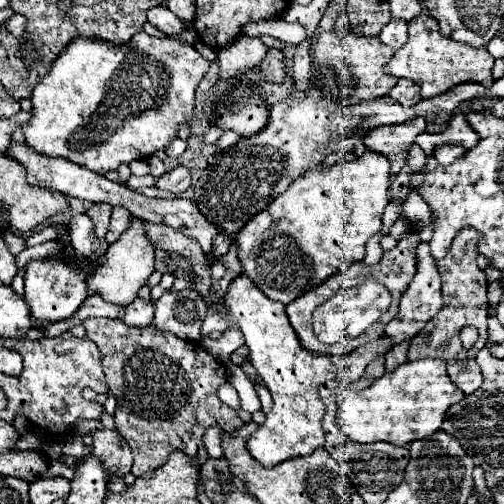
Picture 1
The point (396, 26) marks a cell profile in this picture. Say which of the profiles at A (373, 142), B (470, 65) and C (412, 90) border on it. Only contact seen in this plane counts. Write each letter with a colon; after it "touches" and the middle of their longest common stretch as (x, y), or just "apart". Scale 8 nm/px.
A: apart
B: touches (407, 37)
C: apart

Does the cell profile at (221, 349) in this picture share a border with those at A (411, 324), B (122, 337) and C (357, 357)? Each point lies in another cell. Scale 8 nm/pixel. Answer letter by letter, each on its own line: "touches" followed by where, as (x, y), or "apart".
A: apart
B: touches (215, 356)
C: touches (239, 330)

